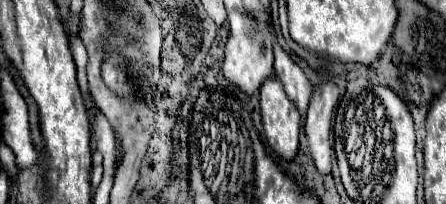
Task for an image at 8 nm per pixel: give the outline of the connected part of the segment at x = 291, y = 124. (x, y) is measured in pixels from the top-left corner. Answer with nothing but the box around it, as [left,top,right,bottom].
[260,77,300,161]

